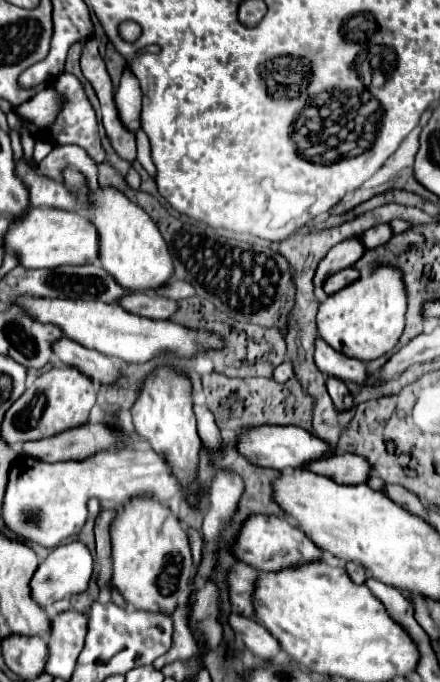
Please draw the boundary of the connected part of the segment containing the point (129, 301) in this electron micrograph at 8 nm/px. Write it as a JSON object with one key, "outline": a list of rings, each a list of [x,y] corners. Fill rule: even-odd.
{"outline":[[[143,292],[125,294],[125,298],[121,298],[119,306],[125,306],[125,310],[131,314],[147,316],[153,320],[167,320],[177,310],[177,302],[167,300],[159,294],[151,296],[151,294],[143,294]]]}

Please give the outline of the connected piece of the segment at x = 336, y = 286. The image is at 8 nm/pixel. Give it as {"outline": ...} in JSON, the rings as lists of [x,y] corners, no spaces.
{"outline":[[[345,268],[345,270],[339,270],[335,274],[331,274],[325,284],[323,284],[323,290],[325,294],[333,294],[333,292],[339,292],[341,288],[349,286],[351,282],[355,282],[355,278],[359,278],[359,272],[353,270],[353,268]]]}

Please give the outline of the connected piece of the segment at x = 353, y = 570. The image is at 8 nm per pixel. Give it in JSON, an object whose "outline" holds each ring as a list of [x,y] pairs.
{"outline":[[[347,562],[345,570],[347,570],[349,578],[351,578],[355,584],[363,584],[363,582],[365,582],[365,568],[363,568],[361,564],[357,564],[357,562]]]}

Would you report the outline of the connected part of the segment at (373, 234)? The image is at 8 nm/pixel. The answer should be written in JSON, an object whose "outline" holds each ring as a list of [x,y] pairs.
{"outline":[[[381,224],[381,226],[377,226],[373,230],[367,230],[367,232],[361,234],[361,238],[365,242],[365,248],[375,248],[379,244],[385,244],[391,236],[393,236],[393,230],[391,230],[389,224]]]}

